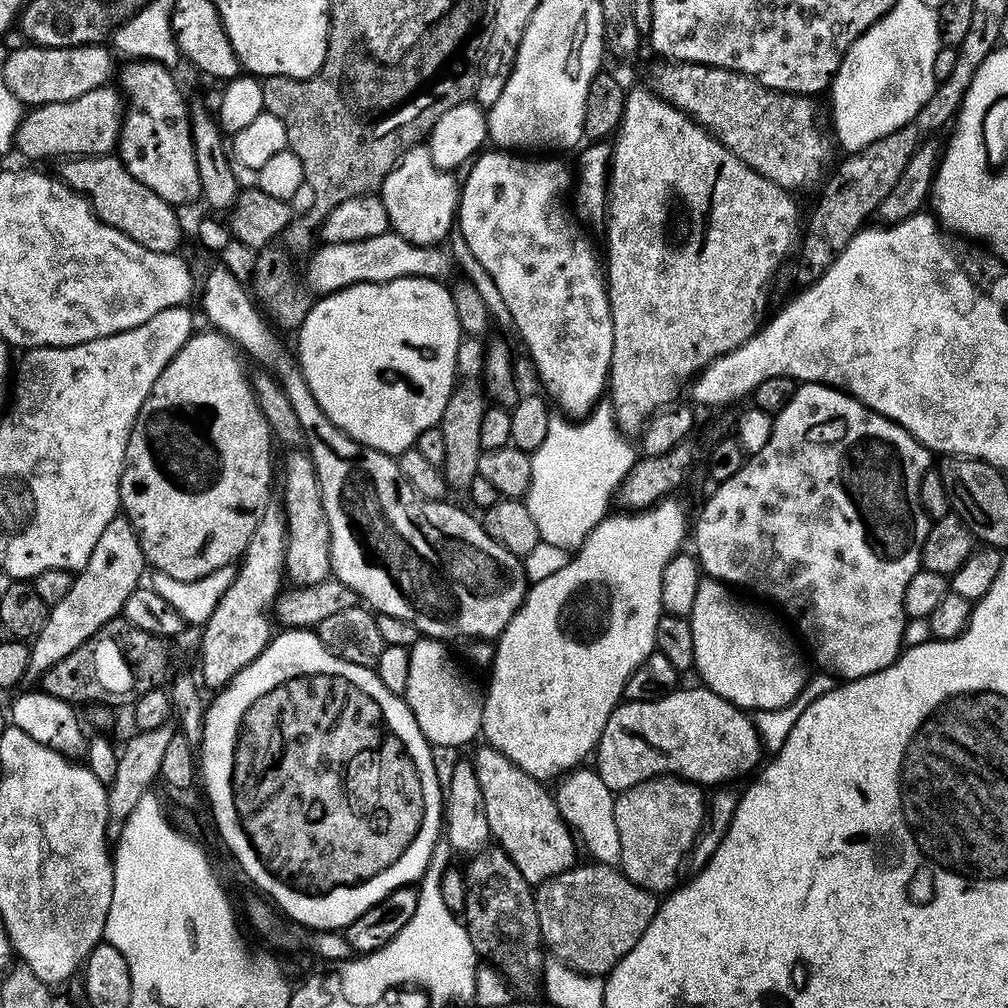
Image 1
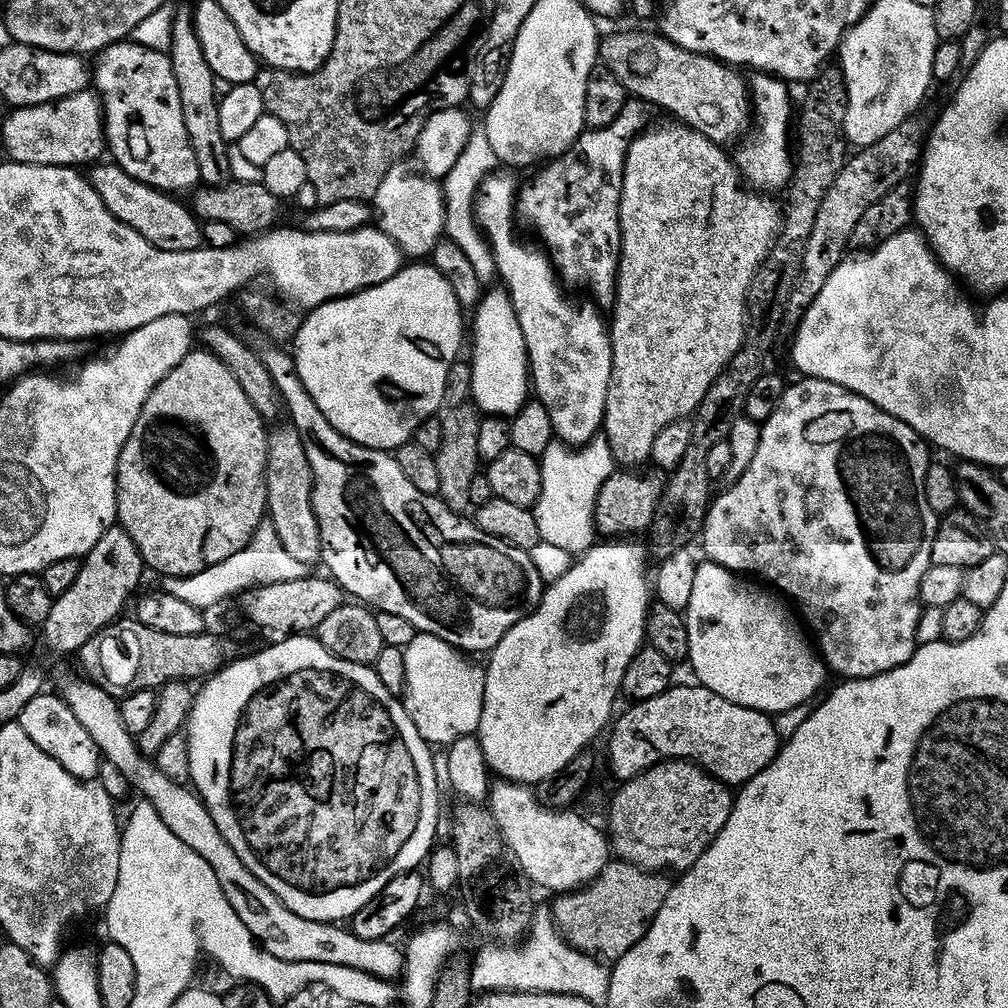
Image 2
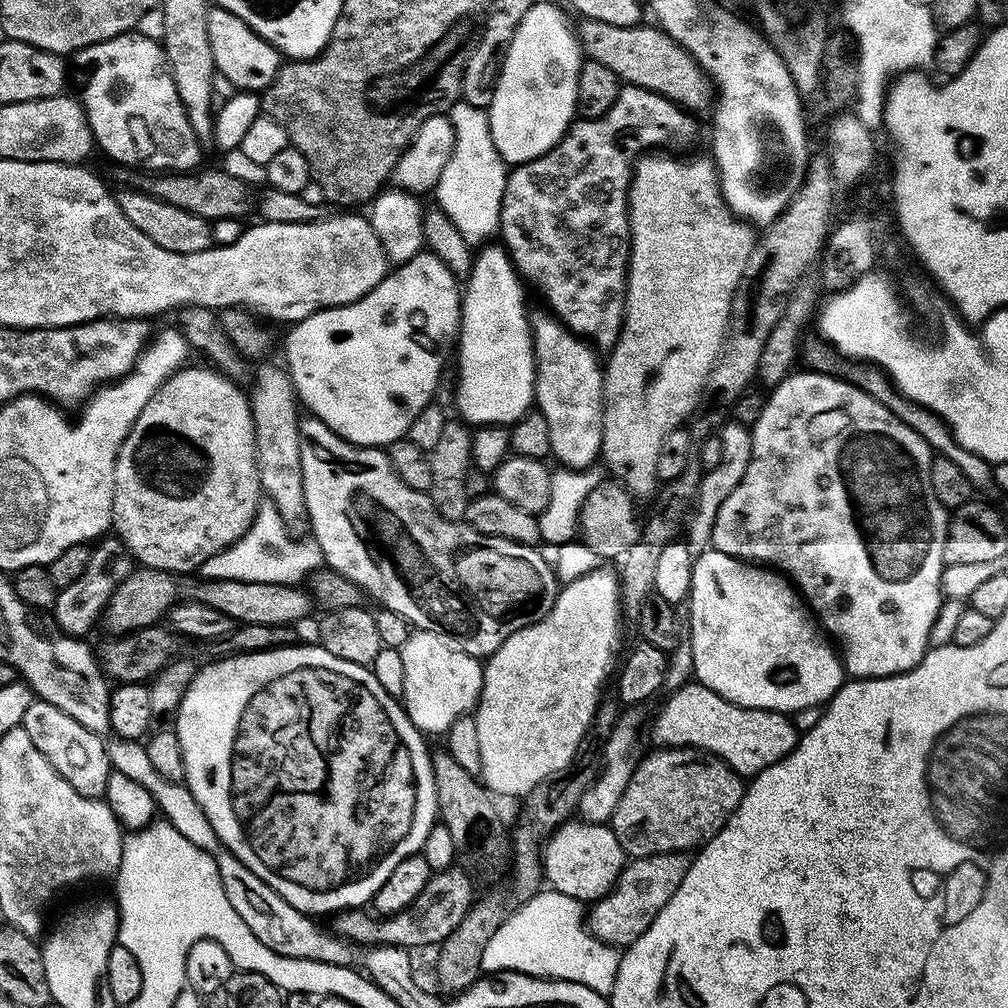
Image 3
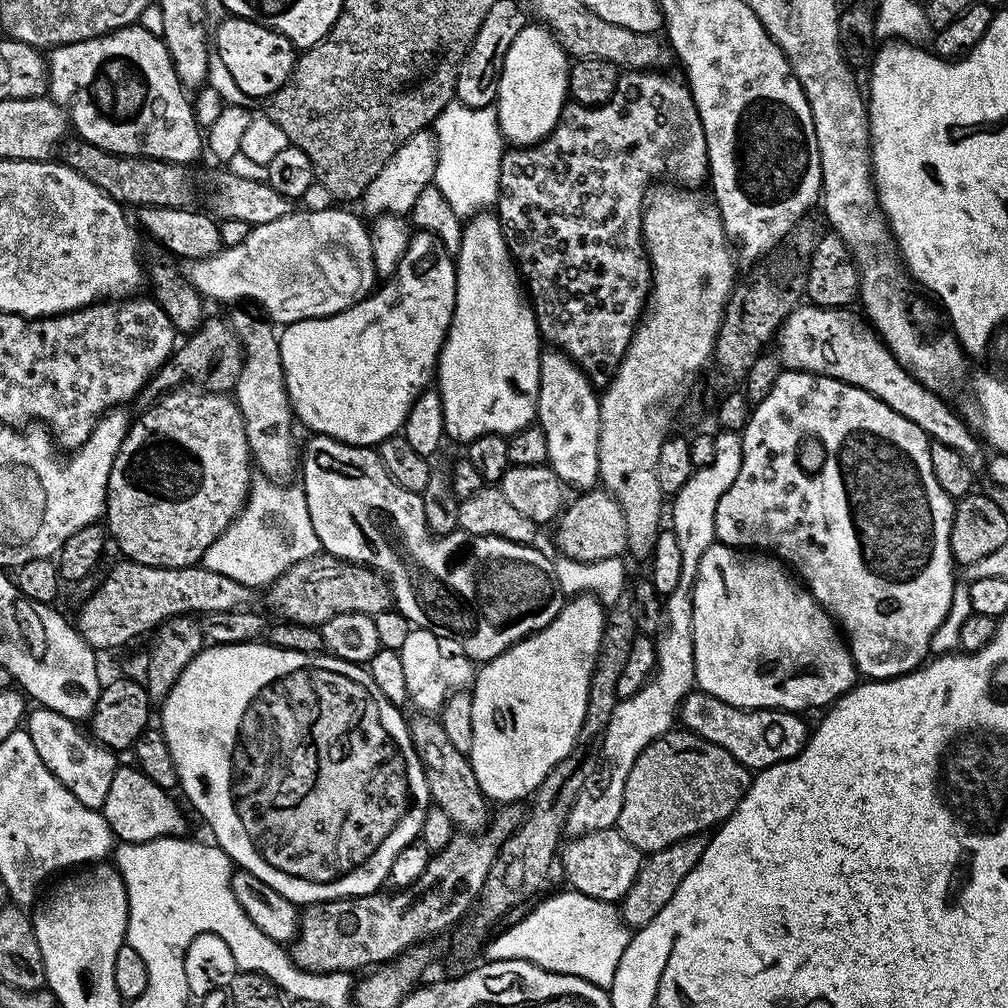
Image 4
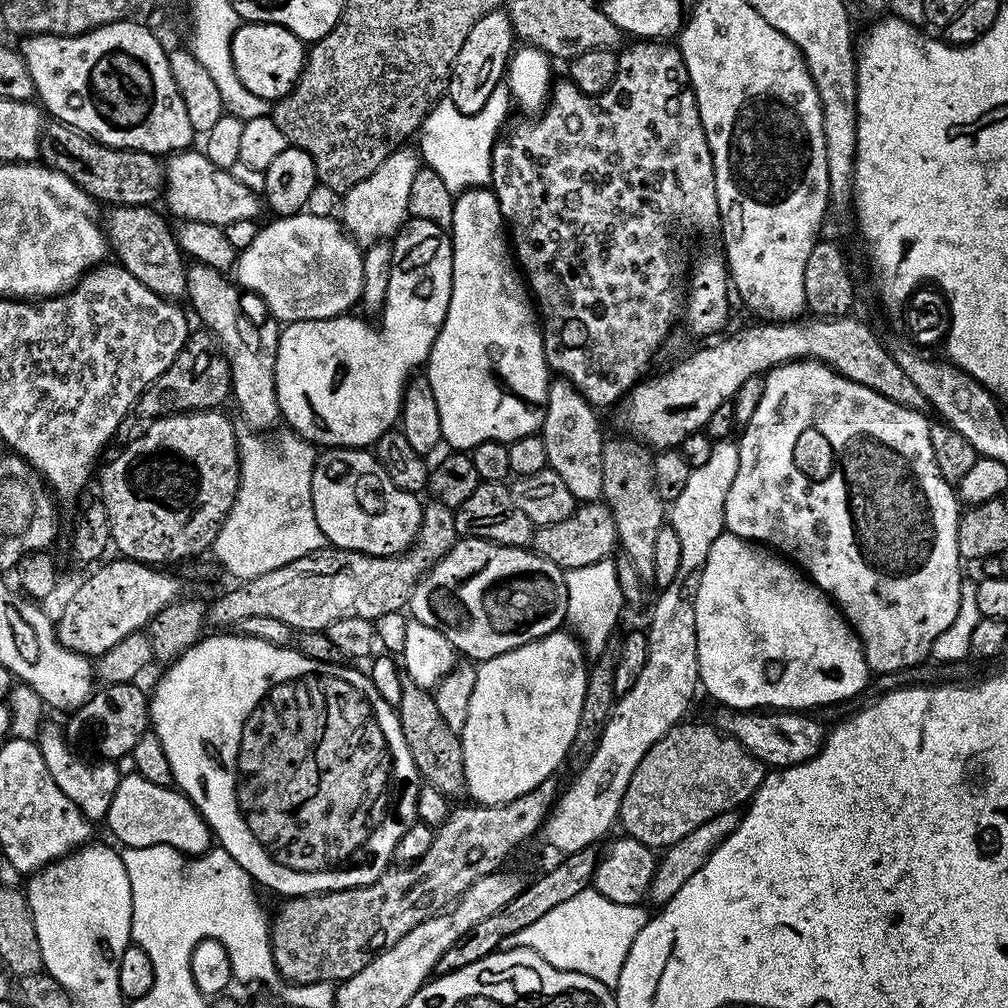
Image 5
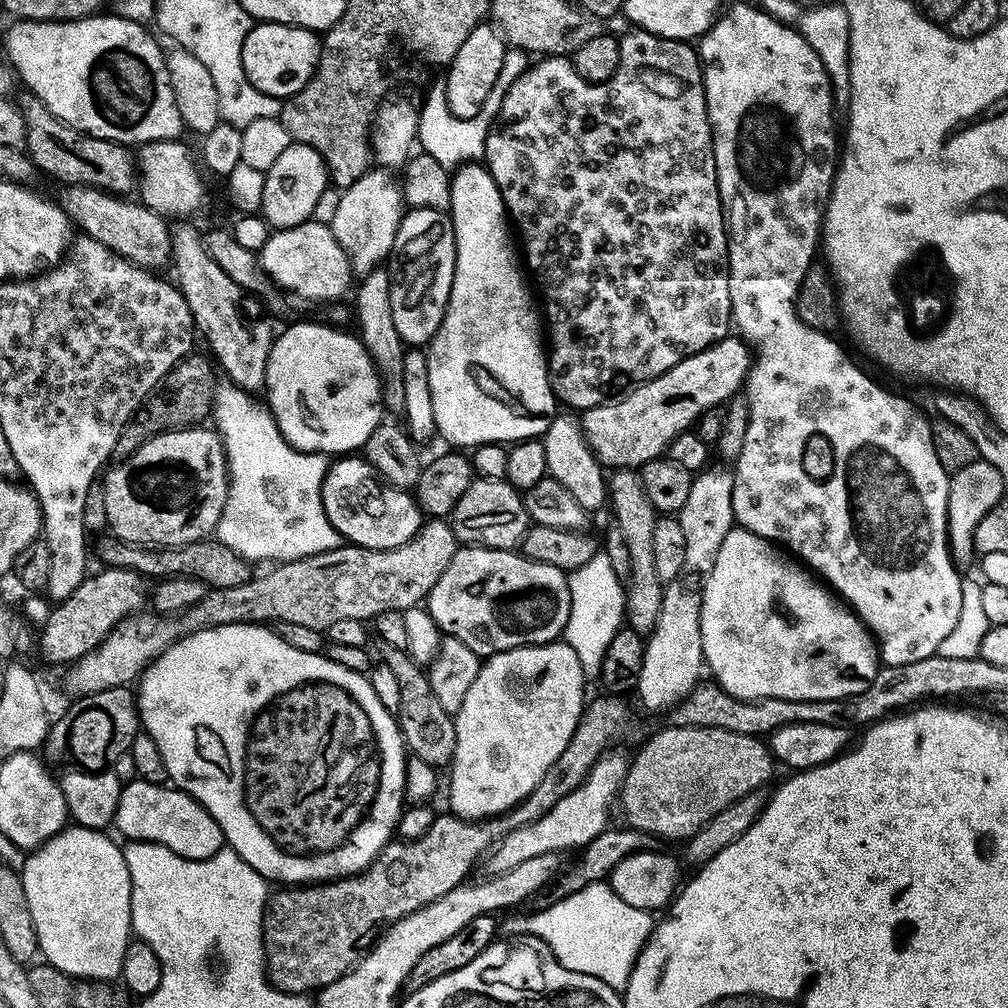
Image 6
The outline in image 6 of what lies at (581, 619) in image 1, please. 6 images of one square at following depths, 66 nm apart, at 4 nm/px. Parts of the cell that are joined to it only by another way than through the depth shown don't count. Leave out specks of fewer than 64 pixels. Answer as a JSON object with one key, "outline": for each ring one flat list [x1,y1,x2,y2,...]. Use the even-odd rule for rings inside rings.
{"outline":[[563,642,511,648,487,657,481,663,478,678,474,678,470,690,466,690,462,706,454,713,456,749,450,765,452,781,448,784,451,811,461,820,479,822,503,816,521,804,530,790,542,782,546,770,554,766,562,750,566,750,586,707,584,687,586,681,578,654]]}

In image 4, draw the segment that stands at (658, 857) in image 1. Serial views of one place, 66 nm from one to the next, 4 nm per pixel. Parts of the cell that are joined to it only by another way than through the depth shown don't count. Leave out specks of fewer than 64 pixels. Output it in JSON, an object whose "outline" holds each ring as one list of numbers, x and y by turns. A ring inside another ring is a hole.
{"outline":[[669,730,650,746,638,754,634,766,630,766,630,774,626,778,626,786,622,794,622,814,618,814,616,827,641,854,651,854,678,842,682,838,699,836,715,829,727,820,728,815,742,802,752,785,753,773,734,754,722,750,722,746,714,746,714,742,706,742,698,734,687,730]]}

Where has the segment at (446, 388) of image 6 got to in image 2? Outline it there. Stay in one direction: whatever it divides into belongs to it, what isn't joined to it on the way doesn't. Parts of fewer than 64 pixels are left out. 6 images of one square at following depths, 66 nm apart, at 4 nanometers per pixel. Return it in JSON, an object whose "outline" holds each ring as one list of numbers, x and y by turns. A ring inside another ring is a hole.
{"outline":[[492,286,481,295,471,316,472,377,468,380,469,386,472,387,471,403,475,404,481,413,510,418,524,405,525,400,529,399,530,396,528,351,526,350,526,342,522,338,522,326,518,326,518,314,514,312,512,300,503,287]]}

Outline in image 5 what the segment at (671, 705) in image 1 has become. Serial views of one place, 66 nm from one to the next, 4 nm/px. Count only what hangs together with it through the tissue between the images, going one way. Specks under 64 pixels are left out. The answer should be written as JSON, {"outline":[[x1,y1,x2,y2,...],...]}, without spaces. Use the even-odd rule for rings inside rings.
{"outline":[[723,706,715,710,714,724,719,731,732,736,754,758,776,770,814,758,824,744,826,728,800,710,733,710]]}

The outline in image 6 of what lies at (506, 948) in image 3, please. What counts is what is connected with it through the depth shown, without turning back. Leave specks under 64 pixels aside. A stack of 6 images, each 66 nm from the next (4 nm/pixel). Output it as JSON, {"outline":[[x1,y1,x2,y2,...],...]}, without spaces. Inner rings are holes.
{"outline":[[587,891,557,899,557,904,536,912,524,920,524,928,532,936,548,943,551,955,566,970,598,978,606,986,623,990,628,985,636,959,644,949,654,927,653,913,626,906,622,898,588,896]]}

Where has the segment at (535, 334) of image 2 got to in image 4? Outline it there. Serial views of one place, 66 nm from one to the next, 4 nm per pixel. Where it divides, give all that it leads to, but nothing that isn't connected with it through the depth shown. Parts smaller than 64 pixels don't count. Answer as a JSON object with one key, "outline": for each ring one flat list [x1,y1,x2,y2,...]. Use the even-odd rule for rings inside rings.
{"outline":[[544,350,540,353,540,389,536,420,546,430,548,467,558,474,569,489,597,487,598,434,600,433,600,398,588,375,565,352]]}

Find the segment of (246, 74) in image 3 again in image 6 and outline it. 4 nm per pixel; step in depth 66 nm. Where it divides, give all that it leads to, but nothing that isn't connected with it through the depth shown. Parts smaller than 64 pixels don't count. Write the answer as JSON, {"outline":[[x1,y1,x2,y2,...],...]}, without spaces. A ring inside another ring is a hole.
{"outline":[[257,23,242,42,242,62,248,80,262,94,274,96,283,102,298,94,306,82,312,80,321,56,321,37,309,30,291,24]]}

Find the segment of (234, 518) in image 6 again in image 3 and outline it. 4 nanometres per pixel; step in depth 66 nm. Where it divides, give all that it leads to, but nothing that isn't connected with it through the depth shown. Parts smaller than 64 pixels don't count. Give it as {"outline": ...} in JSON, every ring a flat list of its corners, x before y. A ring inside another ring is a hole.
{"outline":[[271,502,261,503,254,522,226,550,206,558,198,572,204,580,241,580,242,582,270,582,271,584,296,584,309,577,324,564,324,555,316,541,297,538,289,532,282,514]]}

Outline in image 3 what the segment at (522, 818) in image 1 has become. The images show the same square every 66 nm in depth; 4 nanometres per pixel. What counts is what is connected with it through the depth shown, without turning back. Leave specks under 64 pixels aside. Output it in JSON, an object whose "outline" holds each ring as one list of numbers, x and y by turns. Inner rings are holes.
{"outline":[[573,818,545,839,542,863,544,880,552,883,549,884,551,891,581,902,595,902,616,885,626,863,626,853,608,824,589,824,586,820]]}

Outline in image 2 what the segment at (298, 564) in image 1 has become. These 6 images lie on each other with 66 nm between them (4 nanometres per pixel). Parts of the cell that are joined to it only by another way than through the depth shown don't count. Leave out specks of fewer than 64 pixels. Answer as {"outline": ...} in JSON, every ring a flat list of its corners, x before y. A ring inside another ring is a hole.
{"outline":[[285,426,268,432,264,481,268,499,266,516,278,534,278,542,282,542,290,558,298,558,298,562,306,566,312,566,315,560,317,563,321,559,320,527,312,505,310,458,306,458,306,450,296,428]]}

